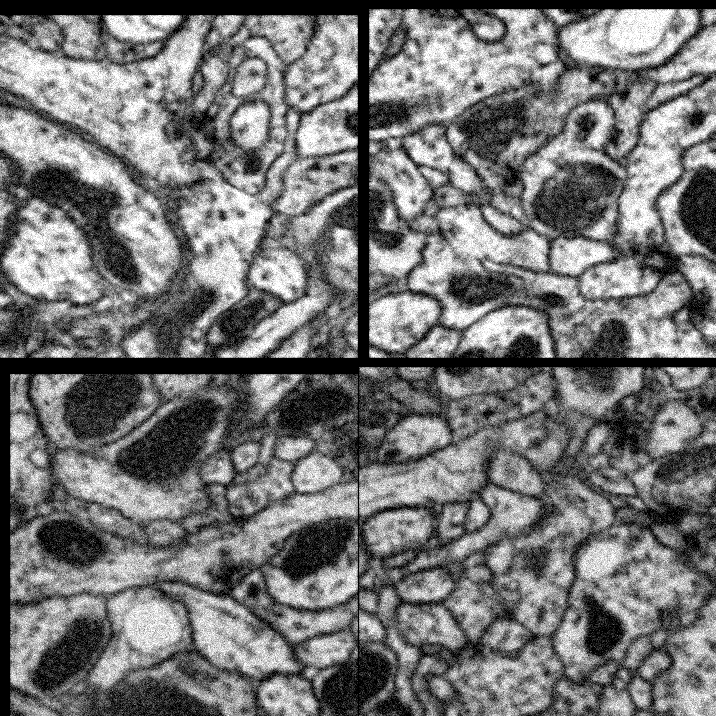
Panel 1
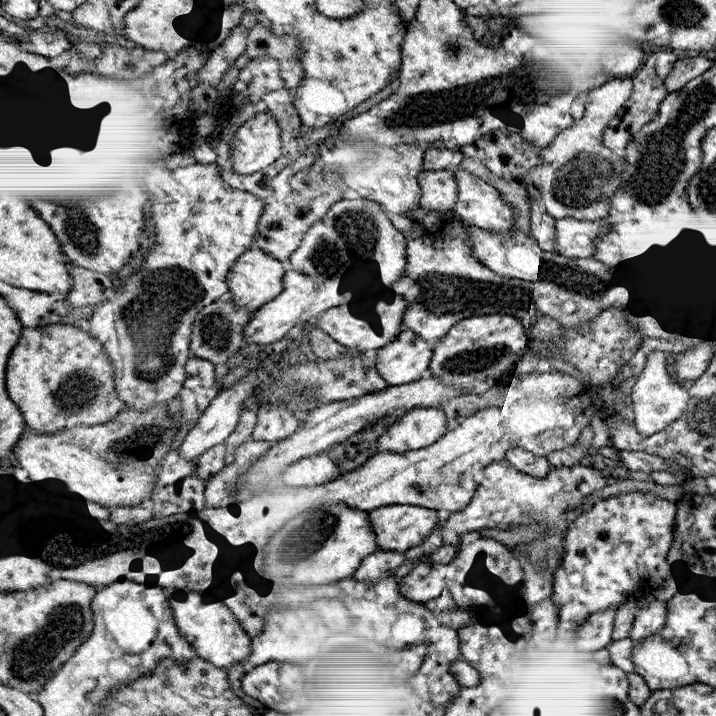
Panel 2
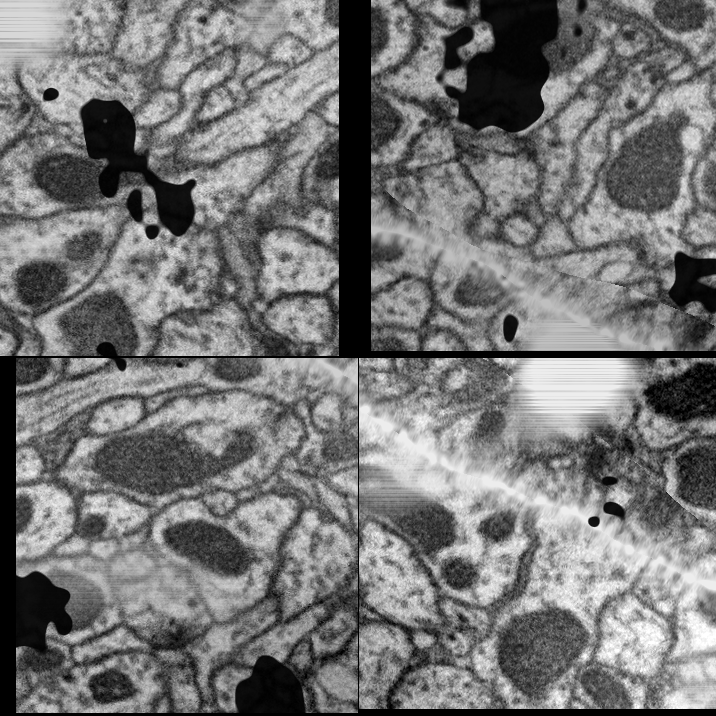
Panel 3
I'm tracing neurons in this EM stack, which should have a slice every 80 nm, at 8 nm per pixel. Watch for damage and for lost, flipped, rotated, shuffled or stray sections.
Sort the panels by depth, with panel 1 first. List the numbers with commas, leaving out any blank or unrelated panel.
1, 2, 3

